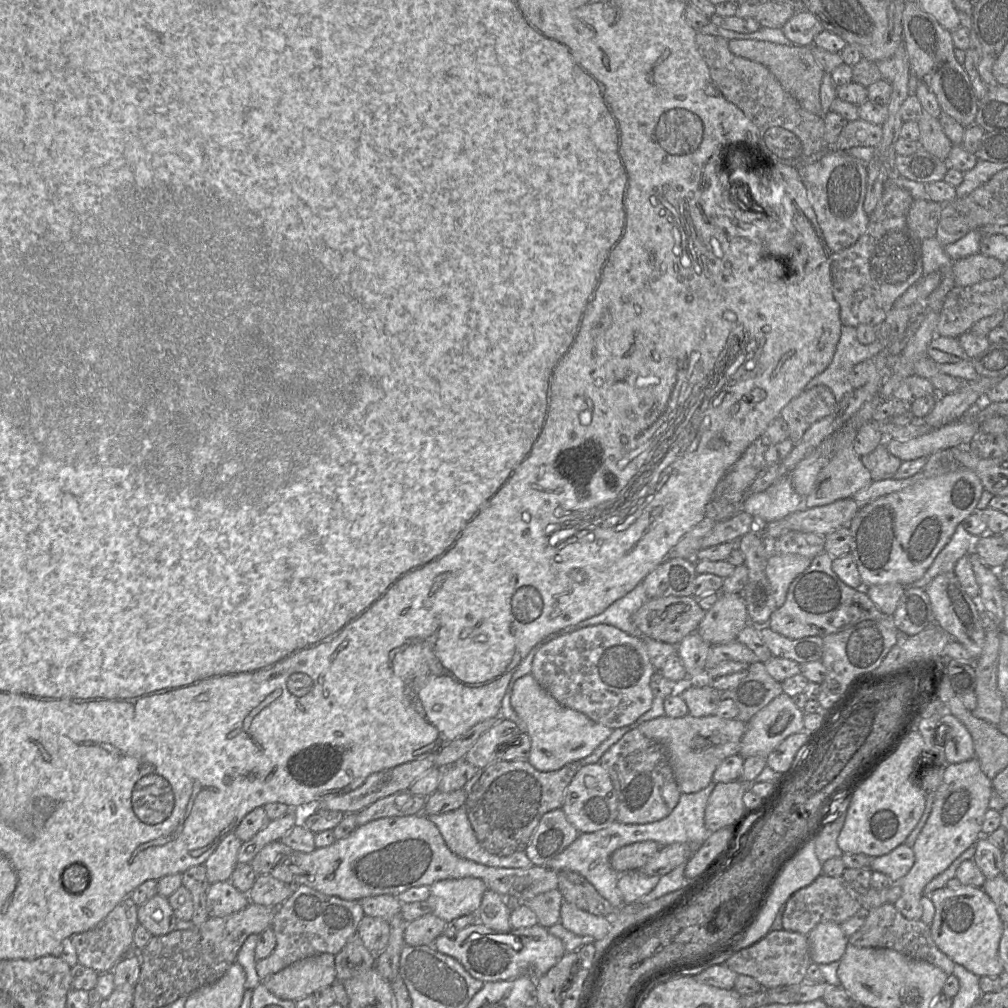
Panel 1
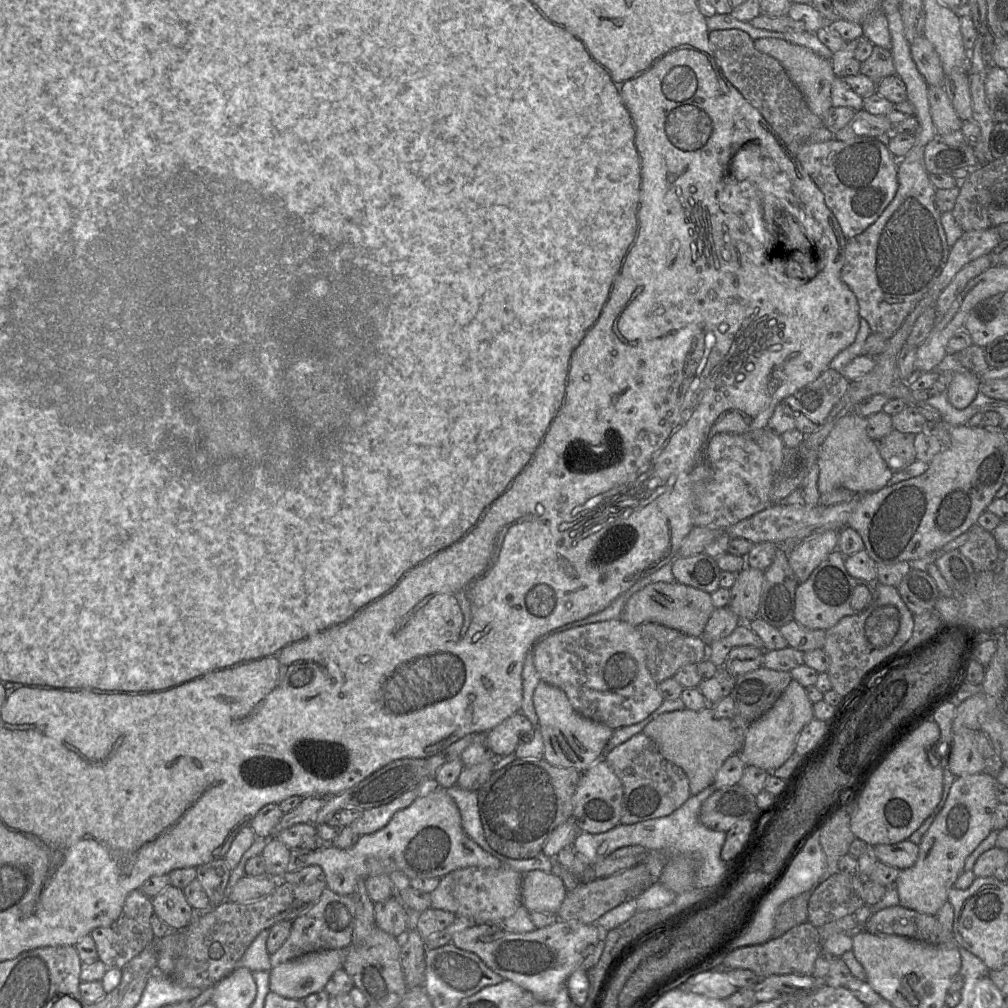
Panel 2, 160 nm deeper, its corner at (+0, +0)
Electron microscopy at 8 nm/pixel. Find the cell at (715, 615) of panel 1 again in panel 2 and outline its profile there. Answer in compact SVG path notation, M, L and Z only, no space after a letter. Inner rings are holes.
M745 567L737 574L730 588L728 608L735 613L740 623L749 623L758 617L764 571Z

